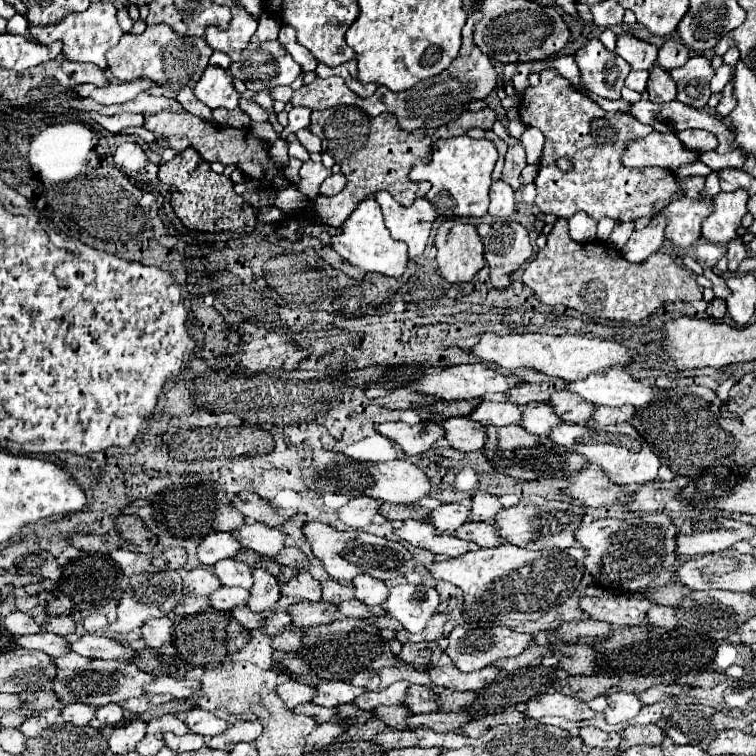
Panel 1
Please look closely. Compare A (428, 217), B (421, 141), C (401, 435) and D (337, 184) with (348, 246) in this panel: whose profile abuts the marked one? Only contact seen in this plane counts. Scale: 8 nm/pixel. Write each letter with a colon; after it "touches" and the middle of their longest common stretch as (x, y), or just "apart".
A: touches (387, 228)
B: touches (355, 208)
C: apart
D: apart

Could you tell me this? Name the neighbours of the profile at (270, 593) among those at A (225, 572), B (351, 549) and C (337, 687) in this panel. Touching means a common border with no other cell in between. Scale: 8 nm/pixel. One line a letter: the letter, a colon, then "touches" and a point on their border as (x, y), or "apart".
A: touches (251, 578)
B: apart
C: apart

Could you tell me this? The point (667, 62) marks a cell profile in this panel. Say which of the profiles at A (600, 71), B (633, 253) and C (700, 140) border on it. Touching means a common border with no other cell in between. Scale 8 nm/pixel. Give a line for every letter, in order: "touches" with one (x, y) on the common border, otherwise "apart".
A: apart
B: apart
C: apart

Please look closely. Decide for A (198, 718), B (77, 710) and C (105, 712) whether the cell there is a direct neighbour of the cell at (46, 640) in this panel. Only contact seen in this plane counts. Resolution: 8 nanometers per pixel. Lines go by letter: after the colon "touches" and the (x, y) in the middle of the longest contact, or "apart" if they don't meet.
A: apart
B: apart
C: apart

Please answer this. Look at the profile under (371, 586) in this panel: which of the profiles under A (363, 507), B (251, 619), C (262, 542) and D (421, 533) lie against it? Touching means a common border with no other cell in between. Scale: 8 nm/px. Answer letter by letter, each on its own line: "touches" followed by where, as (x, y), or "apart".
A: apart
B: apart
C: apart
D: apart

